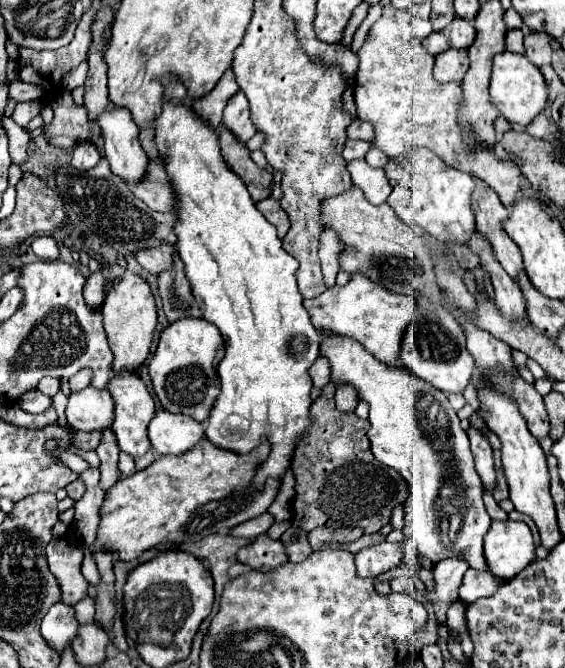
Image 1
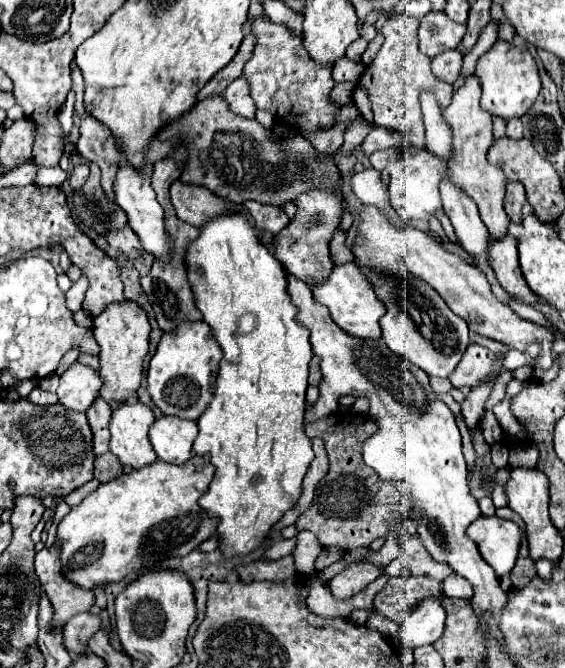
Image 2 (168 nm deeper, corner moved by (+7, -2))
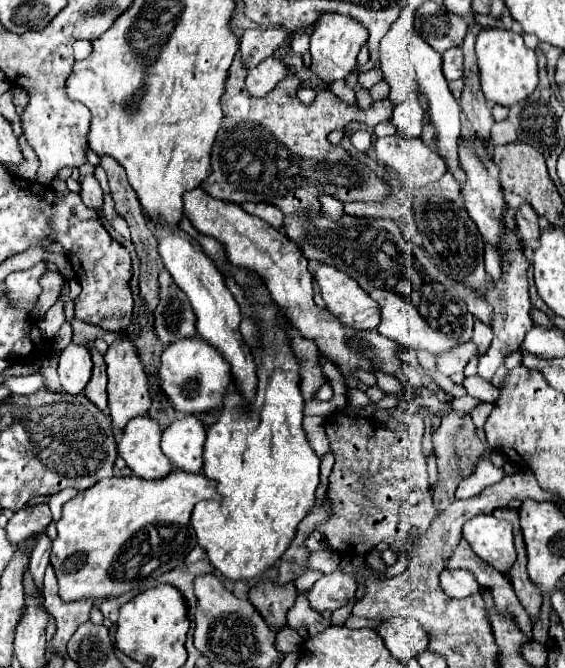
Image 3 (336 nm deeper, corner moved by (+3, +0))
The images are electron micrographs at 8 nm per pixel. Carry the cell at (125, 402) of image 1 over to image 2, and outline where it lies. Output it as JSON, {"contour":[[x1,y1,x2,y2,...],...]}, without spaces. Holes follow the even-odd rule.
{"contour":[[126,401,116,407,110,421,110,451,122,465,142,469,158,459,148,439,152,423,154,413,140,401]]}

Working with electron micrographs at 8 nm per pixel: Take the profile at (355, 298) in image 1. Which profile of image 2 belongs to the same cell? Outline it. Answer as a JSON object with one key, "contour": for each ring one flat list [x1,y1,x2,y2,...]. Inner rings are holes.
{"contour":[[342,263,334,265,330,277,324,284,312,290,314,299,330,309,332,319,344,329,346,333,362,339,380,339,380,317,384,315,384,305,380,305,376,293,372,293,372,285,360,273,356,263]]}

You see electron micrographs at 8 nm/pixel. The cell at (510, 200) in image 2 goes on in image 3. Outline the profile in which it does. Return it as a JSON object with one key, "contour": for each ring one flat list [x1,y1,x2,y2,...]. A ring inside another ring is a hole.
{"contour":[[526,201,520,203,520,207,516,209,516,223,518,223,518,233,526,245,534,243,538,239,538,235,540,235,538,215,530,203,526,203]]}

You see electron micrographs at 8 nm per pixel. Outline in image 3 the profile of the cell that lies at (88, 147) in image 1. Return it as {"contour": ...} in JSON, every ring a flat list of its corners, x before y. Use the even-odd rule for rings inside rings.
{"contour":[[86,175,82,181,80,181,82,189,80,189,80,197,82,201,90,207,90,209,96,209,96,207,102,207,102,189,96,181,94,175]]}

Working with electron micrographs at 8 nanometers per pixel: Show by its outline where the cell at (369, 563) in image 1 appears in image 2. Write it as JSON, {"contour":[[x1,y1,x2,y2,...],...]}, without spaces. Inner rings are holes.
{"contour":[[356,563,340,571,336,577,332,577,326,585,334,599,350,599,352,595,360,593,368,583,372,583,378,575,382,575,382,569,378,569,372,563]]}

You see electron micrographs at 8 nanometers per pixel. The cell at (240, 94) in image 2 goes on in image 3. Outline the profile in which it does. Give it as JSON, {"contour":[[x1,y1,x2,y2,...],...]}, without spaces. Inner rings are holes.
{"contour":[[268,57,246,73,246,89,254,97,268,95,284,77,284,63,278,57]]}

